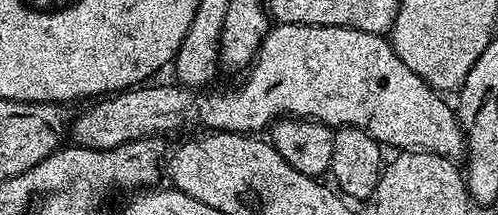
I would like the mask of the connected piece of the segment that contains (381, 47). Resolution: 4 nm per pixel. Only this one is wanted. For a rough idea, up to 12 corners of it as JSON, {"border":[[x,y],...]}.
{"border":[[276,24],[233,90],[141,84],[73,143],[287,116],[465,157],[451,105],[383,34]]}

